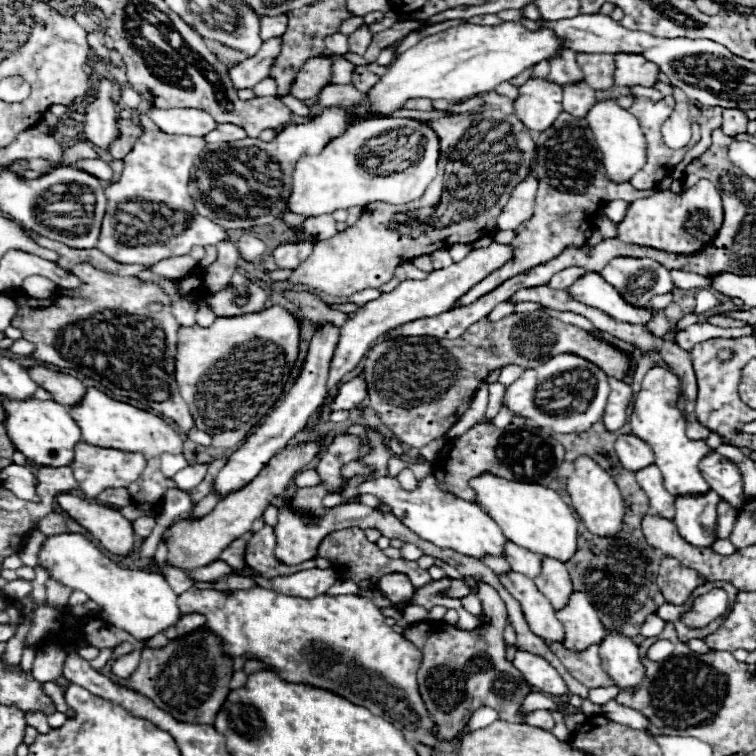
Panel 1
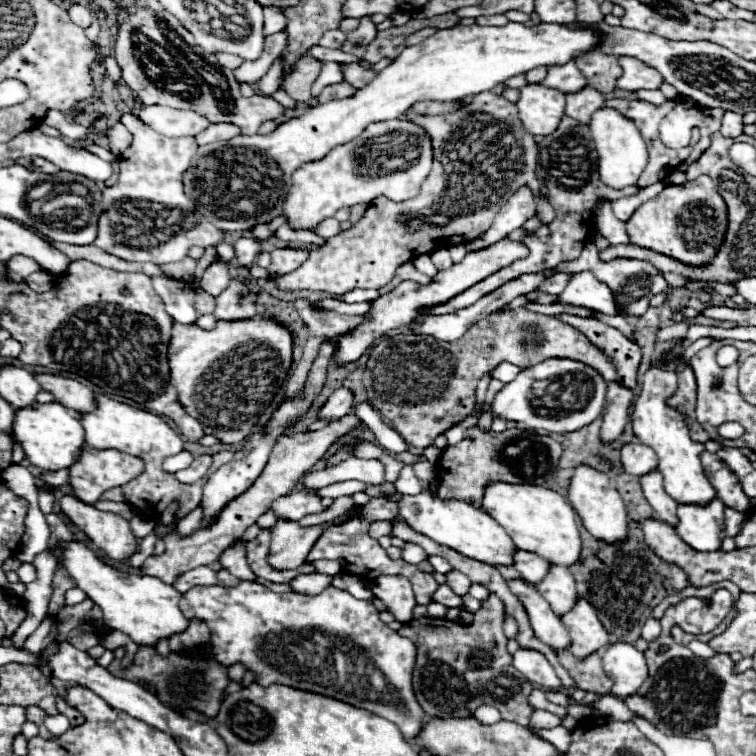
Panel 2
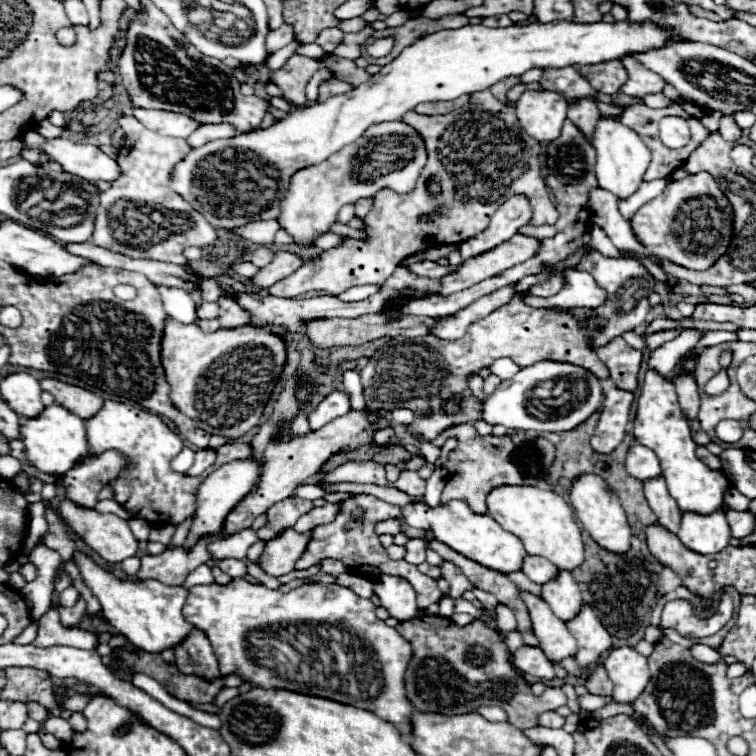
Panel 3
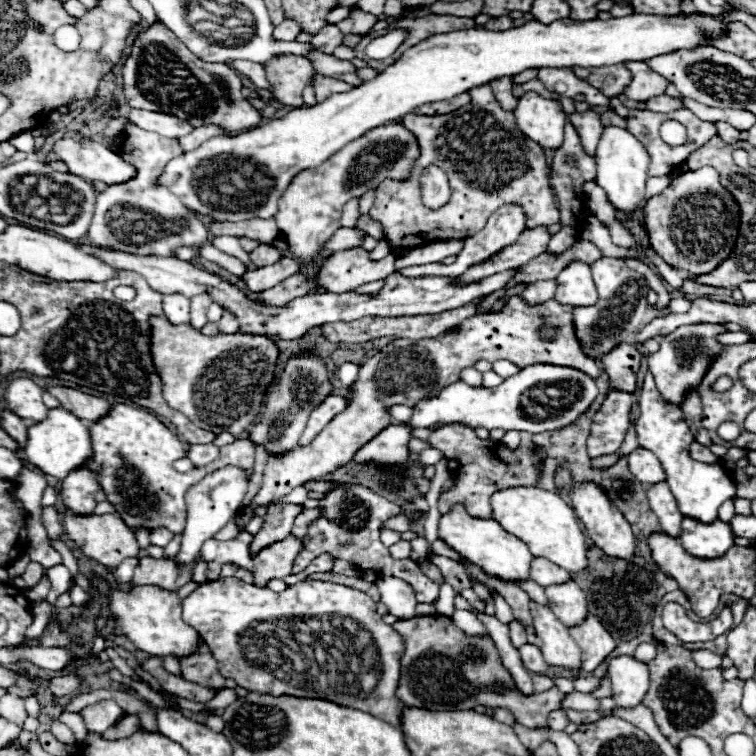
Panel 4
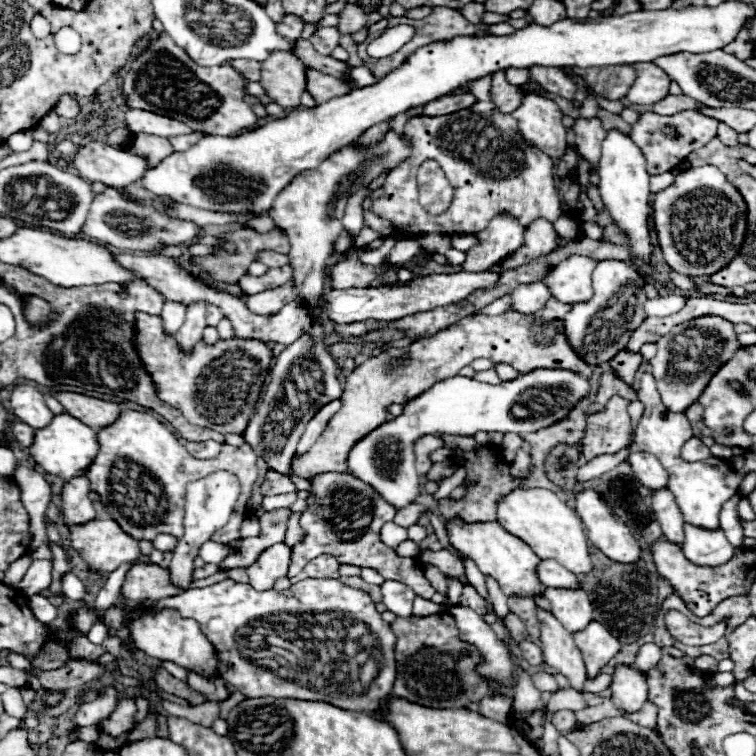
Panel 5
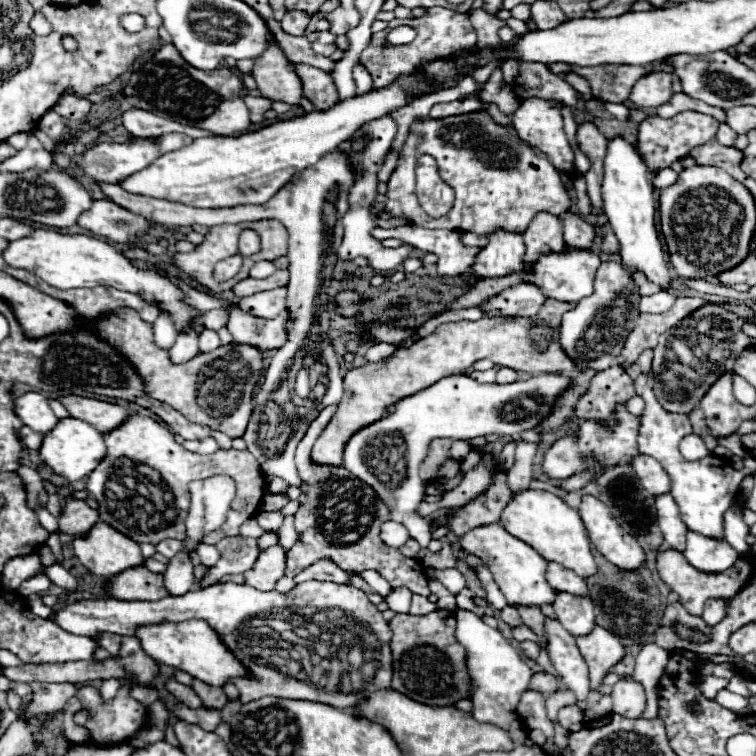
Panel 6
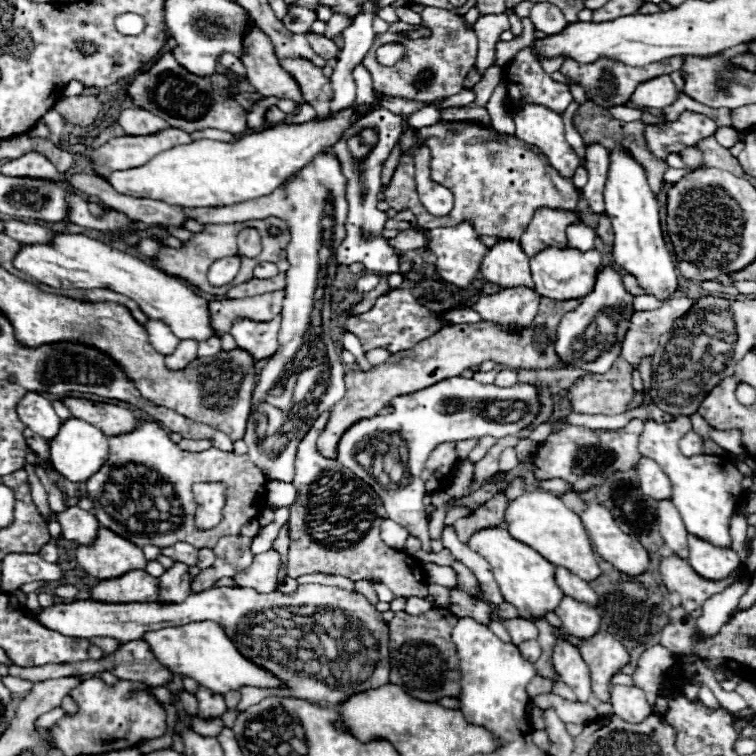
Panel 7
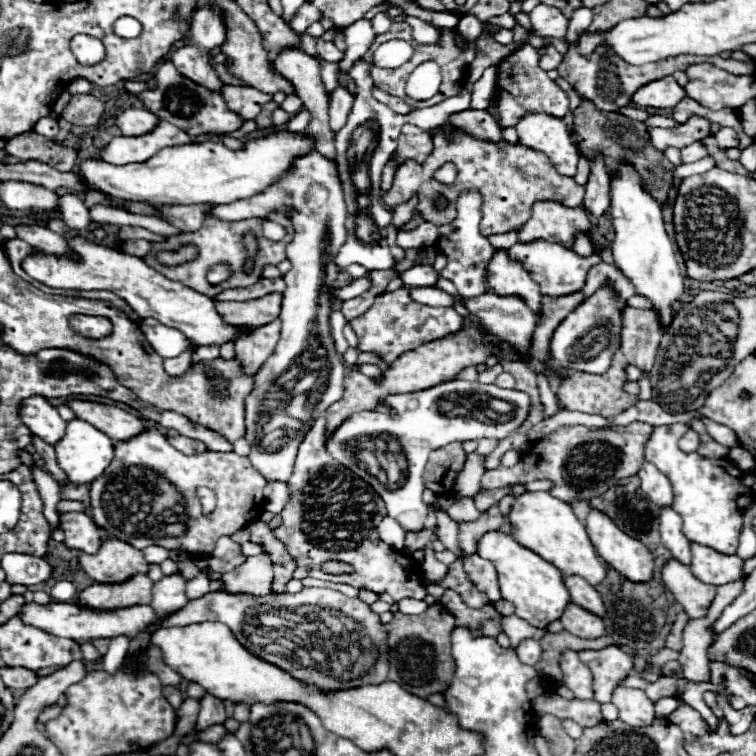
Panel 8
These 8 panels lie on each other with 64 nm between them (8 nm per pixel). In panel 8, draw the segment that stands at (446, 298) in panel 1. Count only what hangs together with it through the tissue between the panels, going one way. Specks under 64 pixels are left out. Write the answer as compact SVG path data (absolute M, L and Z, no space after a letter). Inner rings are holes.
M540 200L532 204L530 218L522 226L520 238L522 242L538 238L572 248L578 232L588 236L592 232L592 220L584 208L568 208L552 200Z

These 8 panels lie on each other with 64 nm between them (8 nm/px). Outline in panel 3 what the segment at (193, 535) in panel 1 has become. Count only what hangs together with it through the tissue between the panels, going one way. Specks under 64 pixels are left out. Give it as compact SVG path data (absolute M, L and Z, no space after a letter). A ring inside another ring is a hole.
M348 412L340 418L334 418L332 422L328 422L326 426L322 426L320 430L306 434L306 436L298 436L296 440L292 440L290 444L268 444L264 456L266 456L266 464L262 470L262 482L258 486L258 490L254 494L248 494L238 506L236 510L232 510L232 514L228 514L228 520L224 522L224 528L228 530L228 534L236 534L240 530L250 528L250 524L254 522L256 516L266 514L266 510L288 498L296 486L306 484L306 478L314 478L316 474L322 472L322 466L338 452L352 452L358 448L364 448L370 444L372 434L376 430L374 428L366 428L366 416L362 412ZM218 536L202 538L190 552L184 552L182 548L166 550L158 556L142 556L140 570L136 574L138 580L158 580L166 586L182 586L186 576L198 568L200 564L206 564L210 560L210 554L206 552L206 544L210 540L218 540Z

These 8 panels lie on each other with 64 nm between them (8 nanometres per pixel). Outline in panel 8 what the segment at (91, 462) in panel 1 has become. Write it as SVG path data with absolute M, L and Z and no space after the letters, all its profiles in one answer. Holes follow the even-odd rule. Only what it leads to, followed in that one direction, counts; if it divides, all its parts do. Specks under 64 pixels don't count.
M68 512L60 516L60 528L66 534L64 544L70 550L94 554L102 548L102 532L84 512Z

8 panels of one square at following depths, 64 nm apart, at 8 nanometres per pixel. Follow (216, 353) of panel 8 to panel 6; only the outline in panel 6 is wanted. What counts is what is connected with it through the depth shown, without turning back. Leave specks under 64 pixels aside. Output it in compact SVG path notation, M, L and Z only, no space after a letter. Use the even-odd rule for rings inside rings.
M204 330L202 336L200 336L200 352L210 352L214 348L220 346L220 338L218 338L218 332L214 330Z

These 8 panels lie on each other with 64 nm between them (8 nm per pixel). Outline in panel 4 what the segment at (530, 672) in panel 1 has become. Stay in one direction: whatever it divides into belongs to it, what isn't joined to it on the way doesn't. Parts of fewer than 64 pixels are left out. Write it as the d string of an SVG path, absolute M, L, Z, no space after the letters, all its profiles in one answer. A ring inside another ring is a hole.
M524 644L524 646L518 648L518 652L520 652L520 658L522 658L522 664L524 664L530 672L534 672L534 674L544 674L544 672L546 672L548 664L544 662L544 656L542 656L542 652L540 652L538 646L534 646L534 644Z

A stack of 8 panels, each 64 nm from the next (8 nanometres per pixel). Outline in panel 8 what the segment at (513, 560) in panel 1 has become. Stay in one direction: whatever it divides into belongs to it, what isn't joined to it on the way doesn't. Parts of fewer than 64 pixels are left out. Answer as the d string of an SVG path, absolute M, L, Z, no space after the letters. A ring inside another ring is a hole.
M564 576L564 584L574 600L574 604L582 606L584 610L590 610L594 612L596 616L604 618L606 614L606 606L600 598L600 594L596 594L594 586L590 586L584 578L578 578L578 576Z

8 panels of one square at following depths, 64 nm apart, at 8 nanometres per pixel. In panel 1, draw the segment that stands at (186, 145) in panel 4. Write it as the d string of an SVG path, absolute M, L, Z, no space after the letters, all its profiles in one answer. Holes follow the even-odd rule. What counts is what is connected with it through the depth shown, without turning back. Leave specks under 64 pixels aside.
M218 124L216 130L204 136L206 142L232 142L232 140L242 140L242 138L246 138L246 132L234 124Z

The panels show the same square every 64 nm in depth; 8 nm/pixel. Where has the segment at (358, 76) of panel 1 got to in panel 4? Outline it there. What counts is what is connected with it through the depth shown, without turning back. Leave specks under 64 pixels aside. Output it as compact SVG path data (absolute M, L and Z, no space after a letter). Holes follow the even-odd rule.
M308 52L306 58L312 62L314 70L324 74L324 76L332 76L332 78L340 78L352 86L360 86L362 80L356 76L356 68L352 66L352 62L348 60L338 60L330 54L322 54L322 52Z

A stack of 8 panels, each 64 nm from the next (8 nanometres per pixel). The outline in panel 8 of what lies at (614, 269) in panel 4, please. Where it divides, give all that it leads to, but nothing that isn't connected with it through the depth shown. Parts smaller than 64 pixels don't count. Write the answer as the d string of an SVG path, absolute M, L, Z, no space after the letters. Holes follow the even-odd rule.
M598 290L594 296L576 306L576 310L572 310L552 334L550 356L554 364L578 372L604 374L614 352L620 348L620 310L622 306L606 290Z

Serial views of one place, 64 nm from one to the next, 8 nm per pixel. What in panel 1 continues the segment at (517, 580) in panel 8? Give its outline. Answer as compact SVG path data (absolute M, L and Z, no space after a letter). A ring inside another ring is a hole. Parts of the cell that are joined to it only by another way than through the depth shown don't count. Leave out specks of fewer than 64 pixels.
M426 476L424 480L420 480L414 492L402 490L396 478L378 478L372 482L364 482L362 486L366 486L364 490L368 494L374 494L376 498L382 498L386 504L390 504L392 514L400 518L402 524L406 524L414 534L432 542L434 546L452 548L460 554L466 554L478 560L482 560L488 554L504 556L504 544L508 538L504 536L500 526L478 504L472 504L462 498L456 498L454 494L442 492L434 476Z

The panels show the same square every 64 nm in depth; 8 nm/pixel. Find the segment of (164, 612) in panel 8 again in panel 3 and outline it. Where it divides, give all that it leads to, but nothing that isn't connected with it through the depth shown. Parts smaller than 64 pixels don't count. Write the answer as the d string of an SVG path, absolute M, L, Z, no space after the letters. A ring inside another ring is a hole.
M236 460L230 464L224 464L220 470L214 470L210 476L204 478L204 482L196 490L196 510L192 514L192 526L188 532L188 538L184 542L184 548L192 548L200 538L212 536L218 530L222 530L226 516L236 508L236 504L250 492L254 480L256 480L258 468L254 460Z

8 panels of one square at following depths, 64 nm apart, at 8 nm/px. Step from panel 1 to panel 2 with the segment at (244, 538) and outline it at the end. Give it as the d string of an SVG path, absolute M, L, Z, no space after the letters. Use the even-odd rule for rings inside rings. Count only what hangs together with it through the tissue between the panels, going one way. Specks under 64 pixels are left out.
M244 542L228 547L221 554L219 561L223 569L243 580L255 581L257 579L246 561ZM314 572L314 574L296 576L290 584L292 584L292 590L294 590L294 592L300 592L300 594L318 594L318 592L322 592L326 586L330 586L330 582L332 582L332 576Z

